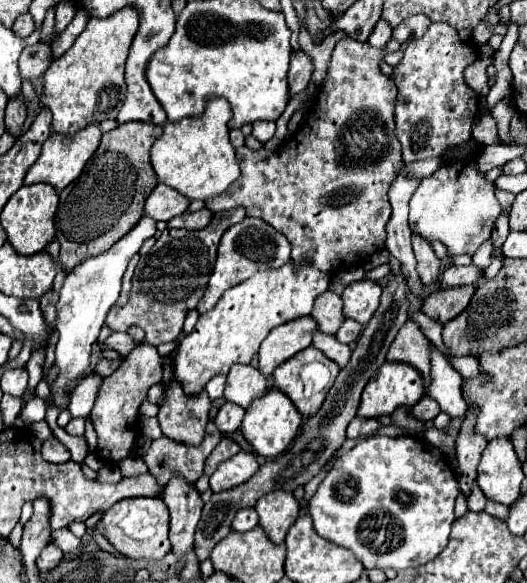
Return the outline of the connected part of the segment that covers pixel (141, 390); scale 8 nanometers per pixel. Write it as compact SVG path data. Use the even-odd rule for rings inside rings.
M142 342L138 344L136 350L130 352L130 356L124 358L122 366L102 378L102 384L98 388L98 396L96 396L96 404L90 410L90 420L92 426L98 434L98 448L96 454L104 460L104 464L118 464L120 460L128 458L134 452L134 444L136 444L136 436L140 430L140 420L138 416L138 408L142 404L142 400L148 394L148 388L152 384L162 382L162 362L160 362L160 354L156 352L154 346Z

